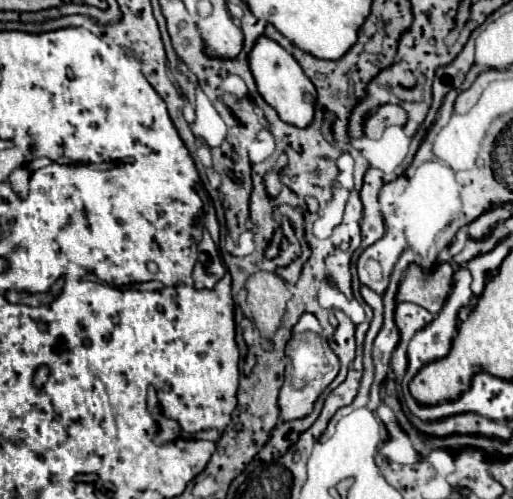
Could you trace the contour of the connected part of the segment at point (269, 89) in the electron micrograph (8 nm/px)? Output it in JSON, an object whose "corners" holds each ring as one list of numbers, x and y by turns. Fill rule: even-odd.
{"corners":[[261,36,249,54,249,66,251,66,251,72,255,76,261,96,265,98,269,106,277,110,279,118,291,126,307,128,307,124,311,124,313,114,315,114,315,92,317,90,311,84,311,80,303,74,297,60,277,42]]}

